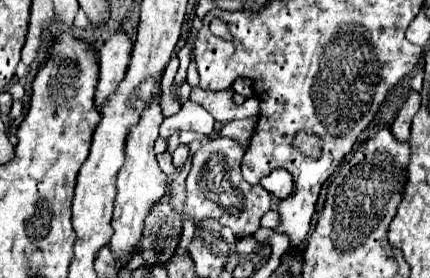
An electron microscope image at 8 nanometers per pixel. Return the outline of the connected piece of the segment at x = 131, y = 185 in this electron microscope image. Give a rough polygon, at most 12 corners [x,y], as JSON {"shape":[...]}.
{"shape":[[142,81],[146,103],[128,131],[116,181],[116,257],[132,255],[150,207],[164,195],[154,141],[164,121],[160,81]]}

